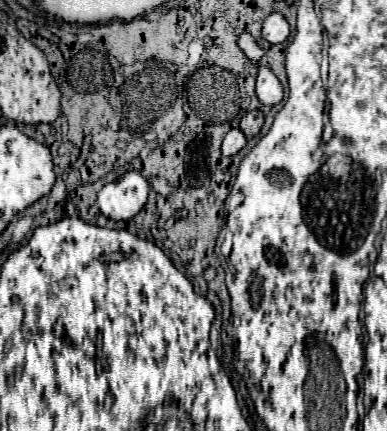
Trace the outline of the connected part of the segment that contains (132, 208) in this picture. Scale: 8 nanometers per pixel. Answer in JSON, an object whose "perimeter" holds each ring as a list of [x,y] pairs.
{"perimeter":[[[130,170],[98,192],[98,208],[110,220],[130,220],[144,208],[148,190],[146,178],[140,172]]]}

